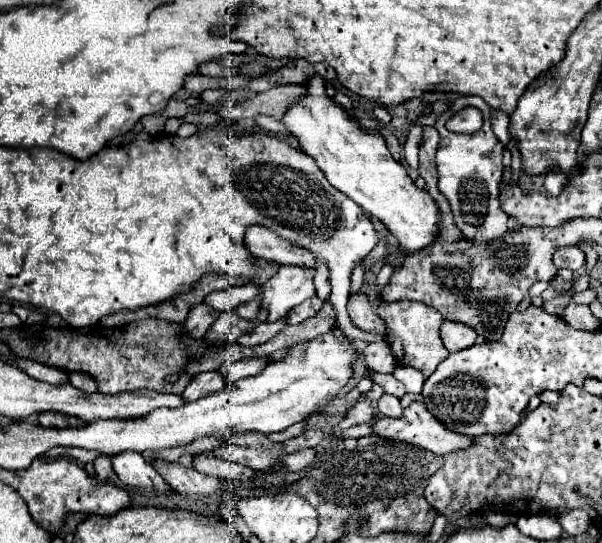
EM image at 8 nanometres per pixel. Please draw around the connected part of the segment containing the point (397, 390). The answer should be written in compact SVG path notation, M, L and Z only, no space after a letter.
M374 373L372 381L380 387L386 389L388 395L394 395L394 397L404 397L406 395L406 387L394 377L394 375L384 375L384 373Z

